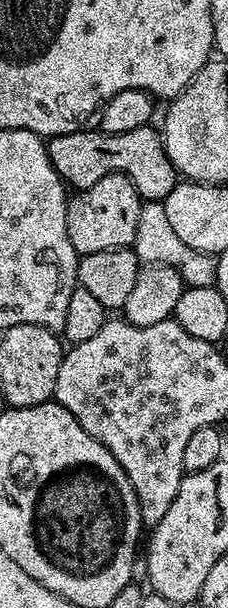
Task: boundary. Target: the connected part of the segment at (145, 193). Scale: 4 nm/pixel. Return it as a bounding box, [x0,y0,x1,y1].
[48,125,179,202]

